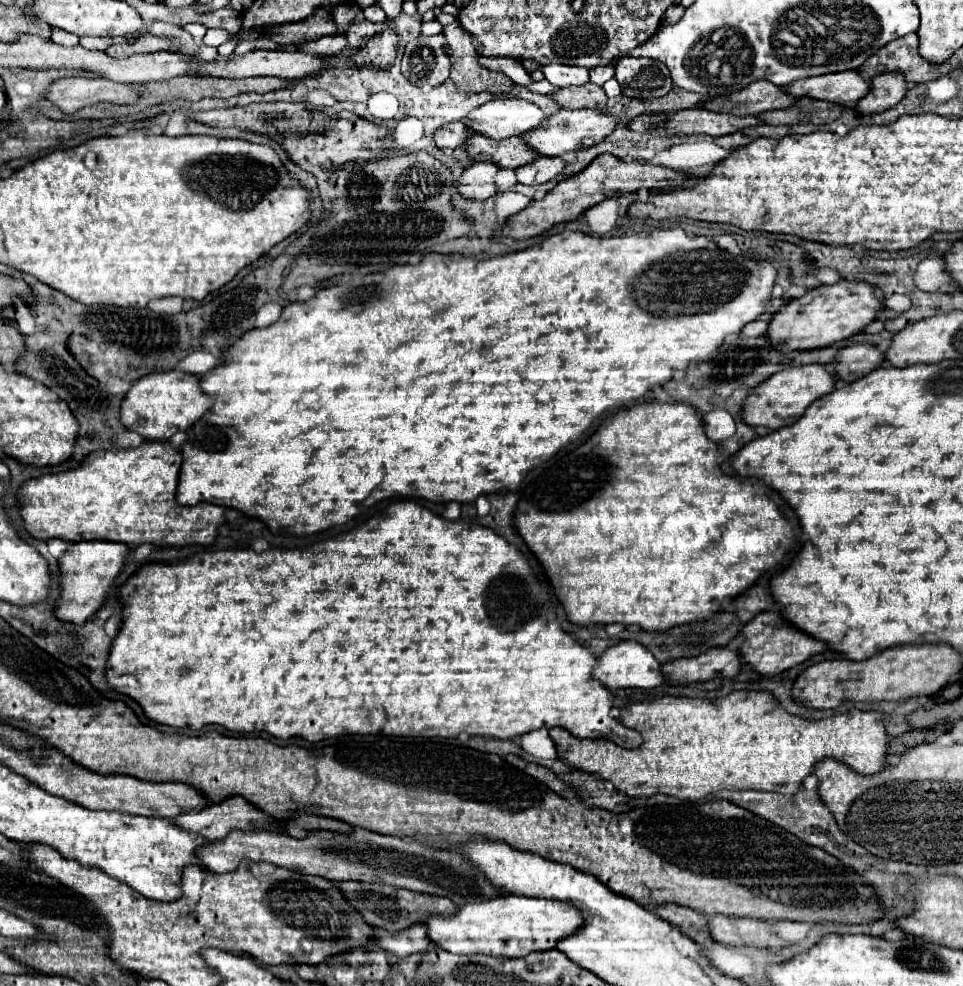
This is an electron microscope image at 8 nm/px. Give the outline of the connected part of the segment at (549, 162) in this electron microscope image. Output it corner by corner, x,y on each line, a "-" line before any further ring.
542,156
522,168
516,168
516,176
518,176
520,184
536,186
536,184
544,184
544,182
560,176
564,168
566,168
566,160

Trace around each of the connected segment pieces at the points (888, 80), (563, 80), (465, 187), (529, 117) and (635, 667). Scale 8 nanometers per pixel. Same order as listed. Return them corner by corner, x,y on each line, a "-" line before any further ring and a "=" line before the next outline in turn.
902,72
880,74
878,78
874,78
872,90
868,92
868,96
864,96
856,104
856,110
862,114
874,114
874,112
888,110
896,106
906,96
906,92
908,92
908,82
=
546,64
542,68
546,80
554,86
580,86
588,82
588,70
564,64
=
474,162
464,170
460,180
456,182
458,192
472,200
486,200
498,192
496,188
496,174
500,172
498,164
492,162
=
496,98
470,112
464,122
470,130
494,140
522,136
548,120
548,114
522,98
=
632,640
618,642
598,656
594,678
608,688
656,688
666,676
652,652

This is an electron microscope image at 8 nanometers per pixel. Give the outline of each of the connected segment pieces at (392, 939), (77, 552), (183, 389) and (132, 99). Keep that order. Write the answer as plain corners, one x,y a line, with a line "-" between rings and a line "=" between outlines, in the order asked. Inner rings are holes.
414,924
412,928
404,928
404,930
398,930
398,932
388,932
388,930
382,930
382,928
374,928
374,938
376,938
374,940
376,946
394,954
396,958
404,958
408,954
430,948
426,928
422,928
420,924
=
108,540
78,542
74,548
70,548
60,558
62,594
56,604
58,618
66,622
74,622
74,624
84,624
90,616
94,616
102,608
110,586
118,578
120,570
124,568
128,550
130,550
128,544
118,544
118,542
108,542
=
170,370
148,374
138,380
132,390
128,390
120,416
128,430
134,430
148,440
168,440
174,432
182,432
198,422
206,412
210,412
212,404
214,398
200,388
200,376
182,370
=
60,78
48,88
46,98
66,114
74,114
76,110
98,102
136,104
140,94
138,84
118,84
106,78

